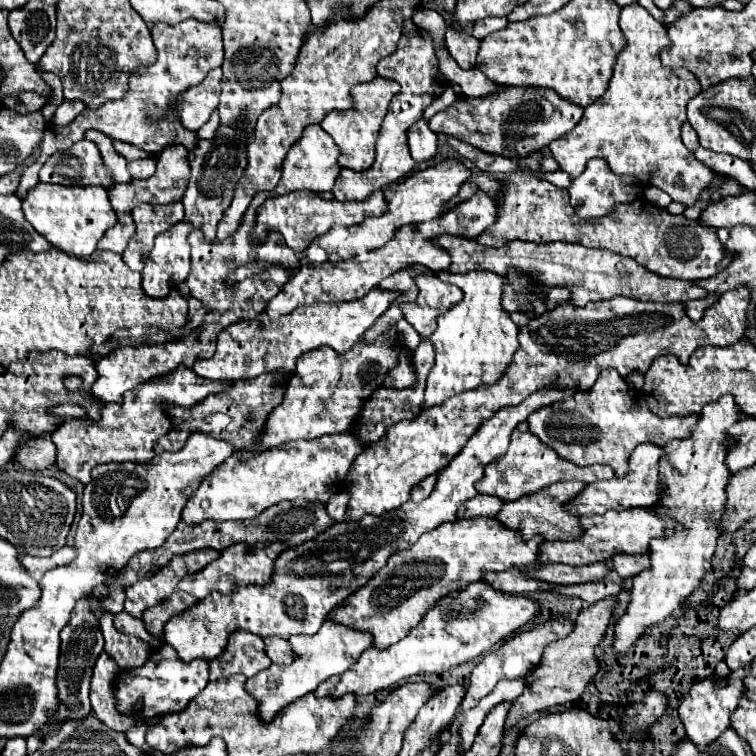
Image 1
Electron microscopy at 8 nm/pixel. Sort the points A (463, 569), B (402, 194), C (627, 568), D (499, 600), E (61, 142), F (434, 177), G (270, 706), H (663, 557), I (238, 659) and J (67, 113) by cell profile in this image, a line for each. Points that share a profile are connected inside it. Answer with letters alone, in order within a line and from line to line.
A
B F
C
D
E
G
H
I
J

